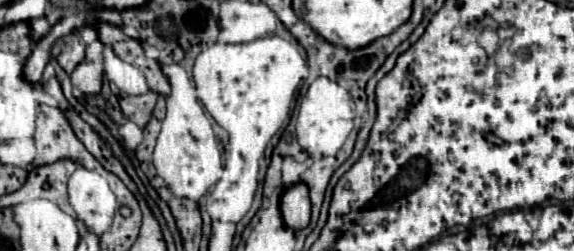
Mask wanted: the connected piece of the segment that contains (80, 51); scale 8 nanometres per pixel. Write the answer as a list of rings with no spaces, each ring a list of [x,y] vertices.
[[[73,36],[73,40],[67,42],[65,48],[61,50],[61,54],[57,56],[57,62],[61,64],[61,68],[67,74],[71,74],[73,68],[83,60],[83,56],[85,56],[85,44],[83,44],[83,40],[79,36]]]

